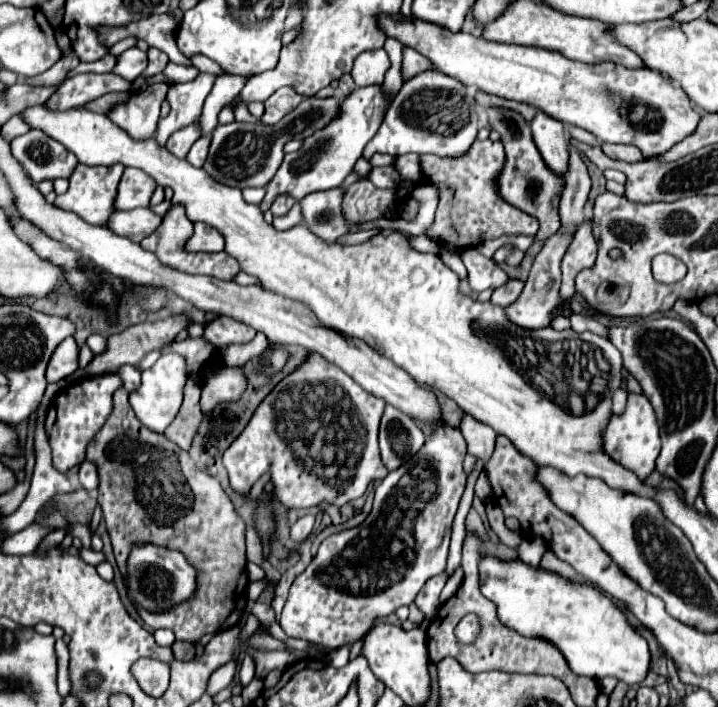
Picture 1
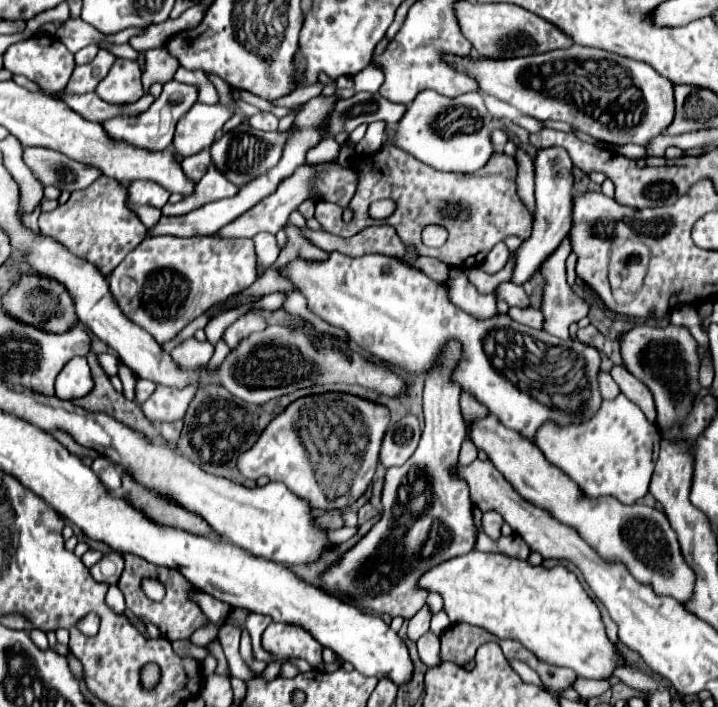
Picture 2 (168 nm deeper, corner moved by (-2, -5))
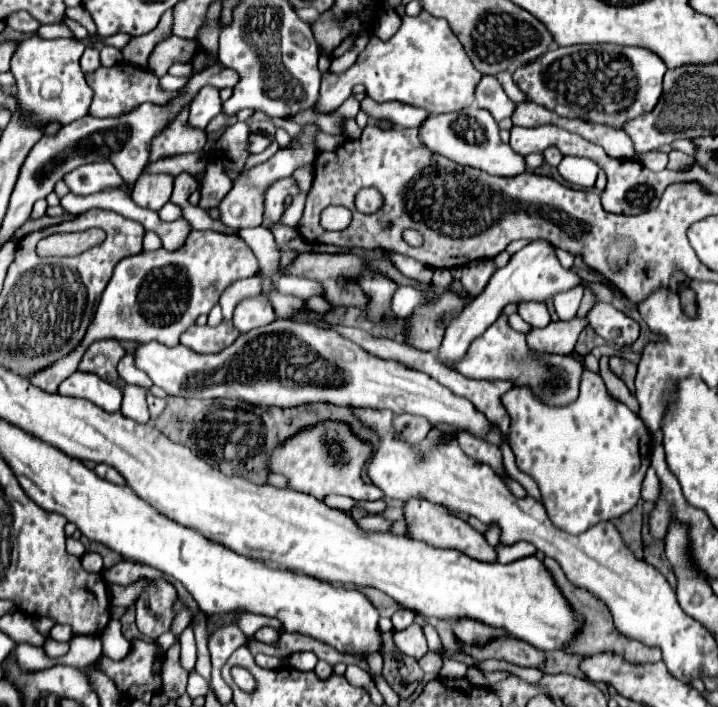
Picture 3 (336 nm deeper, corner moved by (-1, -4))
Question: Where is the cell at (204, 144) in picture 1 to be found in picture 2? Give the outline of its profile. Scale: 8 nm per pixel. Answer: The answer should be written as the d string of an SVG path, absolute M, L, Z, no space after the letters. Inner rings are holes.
M201 151L201 153L195 153L191 157L185 157L181 165L183 165L183 173L187 173L187 179L197 183L203 177L203 173L207 171L209 163L211 163L209 151Z

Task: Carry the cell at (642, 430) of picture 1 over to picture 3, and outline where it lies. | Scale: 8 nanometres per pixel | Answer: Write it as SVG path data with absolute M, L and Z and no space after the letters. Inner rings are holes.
M586 370L582 374L578 400L562 408L550 408L540 400L534 400L534 396L530 396L530 388L512 388L502 396L502 402L512 418L508 440L516 456L516 464L538 484L542 504L554 526L568 534L580 534L594 524L618 518L636 506L644 474L650 466L652 436L642 420L608 392L598 374Z

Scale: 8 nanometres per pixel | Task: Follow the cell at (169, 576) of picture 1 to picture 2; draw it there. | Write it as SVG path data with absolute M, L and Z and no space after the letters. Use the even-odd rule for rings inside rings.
M145 579L145 581L143 581L143 591L145 591L147 597L151 597L153 601L161 601L161 599L163 599L163 595L165 595L163 589L165 589L165 587L163 587L159 581L155 581L155 579Z

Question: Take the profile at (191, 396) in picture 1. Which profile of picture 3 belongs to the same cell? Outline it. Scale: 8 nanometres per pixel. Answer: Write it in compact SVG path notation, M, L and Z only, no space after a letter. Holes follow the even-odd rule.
M148 392L148 408L150 408L150 422L154 422L154 420L162 414L162 410L164 410L164 400L154 398L154 396Z

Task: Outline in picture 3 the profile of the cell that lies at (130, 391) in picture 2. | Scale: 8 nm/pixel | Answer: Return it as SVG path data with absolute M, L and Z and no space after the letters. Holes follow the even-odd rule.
M126 384L122 388L124 392L124 400L122 400L122 408L120 412L134 420L134 422L148 422L148 404L146 404L146 388L138 386L138 384Z

